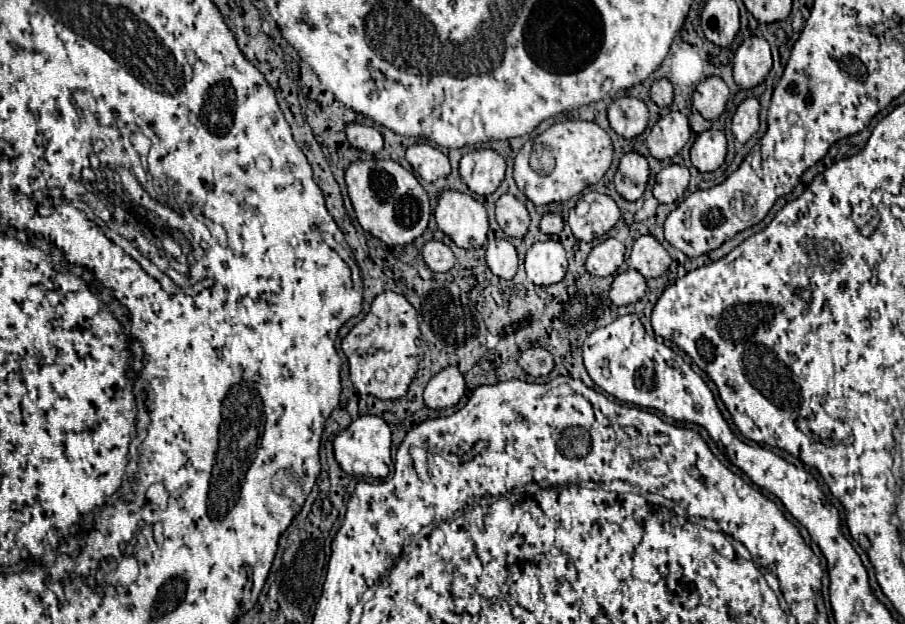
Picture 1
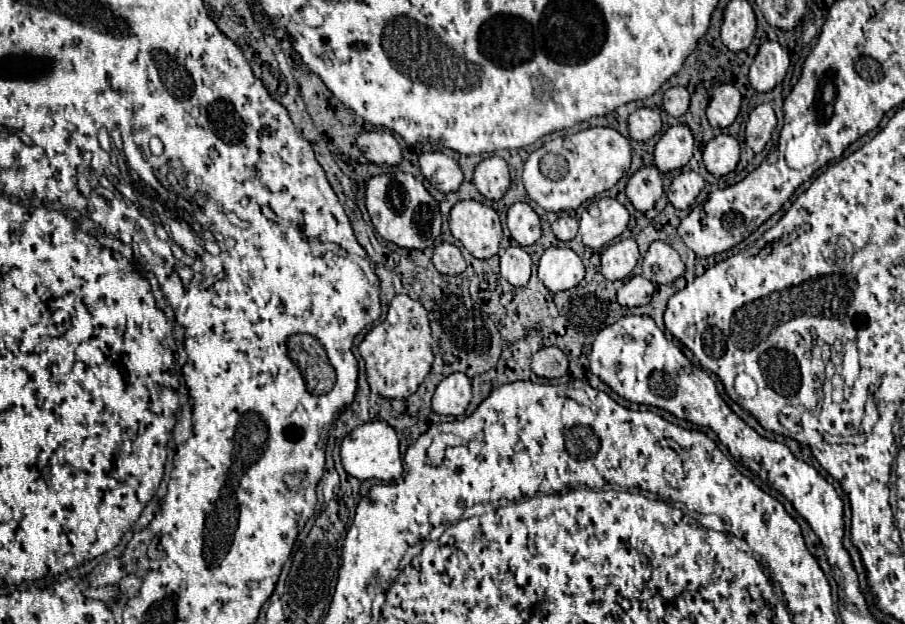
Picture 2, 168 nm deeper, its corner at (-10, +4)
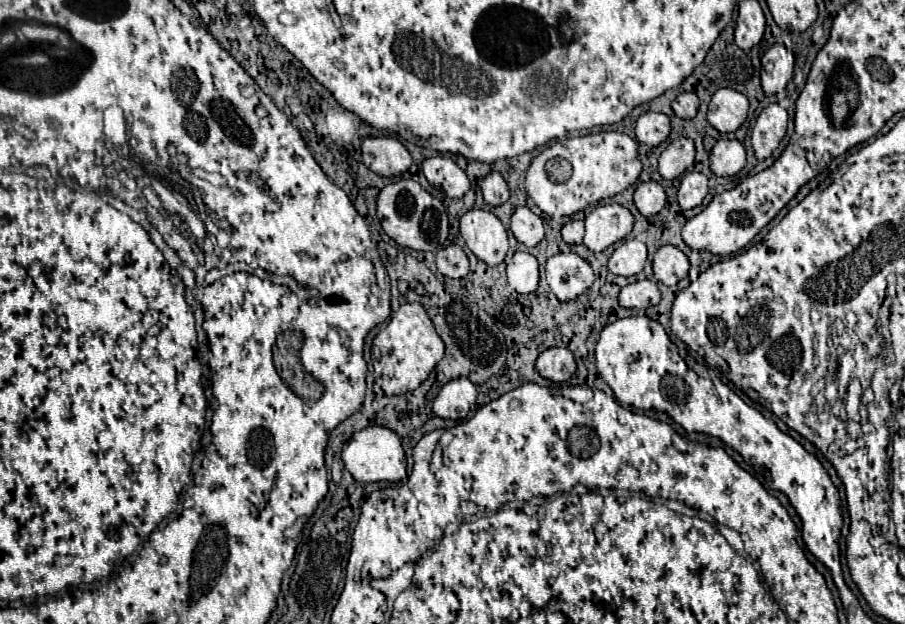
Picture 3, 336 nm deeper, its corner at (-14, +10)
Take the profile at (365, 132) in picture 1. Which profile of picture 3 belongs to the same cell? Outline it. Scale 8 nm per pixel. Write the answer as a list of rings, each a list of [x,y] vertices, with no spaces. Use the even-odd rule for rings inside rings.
[[[371,136],[363,140],[363,162],[379,176],[395,176],[411,166],[411,154],[395,136]]]

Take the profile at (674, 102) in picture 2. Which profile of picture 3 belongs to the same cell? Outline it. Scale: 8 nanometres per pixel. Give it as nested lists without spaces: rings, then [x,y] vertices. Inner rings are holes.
[[[681,92],[673,100],[671,108],[679,118],[693,118],[697,114],[697,108],[699,108],[699,98],[693,92]]]

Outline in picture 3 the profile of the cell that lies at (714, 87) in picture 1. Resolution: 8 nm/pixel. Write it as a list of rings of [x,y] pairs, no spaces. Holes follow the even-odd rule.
[[[719,88],[709,102],[707,120],[721,134],[729,134],[735,132],[745,122],[747,108],[749,108],[749,100],[745,94],[733,88]]]

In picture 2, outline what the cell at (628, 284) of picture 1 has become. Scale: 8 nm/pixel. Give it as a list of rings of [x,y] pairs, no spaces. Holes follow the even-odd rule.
[[[633,276],[631,280],[627,280],[619,290],[617,290],[617,302],[621,306],[627,308],[635,308],[635,306],[645,306],[651,296],[655,292],[655,286],[643,278],[643,276]]]

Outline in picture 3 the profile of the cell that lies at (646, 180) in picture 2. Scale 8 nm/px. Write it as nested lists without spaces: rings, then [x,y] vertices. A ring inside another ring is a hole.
[[[641,182],[635,190],[633,202],[643,216],[655,216],[665,206],[665,190],[659,182]]]

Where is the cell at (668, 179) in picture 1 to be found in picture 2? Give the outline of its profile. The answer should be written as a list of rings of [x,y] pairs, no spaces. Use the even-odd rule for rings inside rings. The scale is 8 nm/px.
[[[687,170],[673,178],[673,182],[667,190],[667,198],[675,208],[687,210],[695,202],[695,198],[703,190],[703,186],[705,186],[705,180],[697,172]]]

